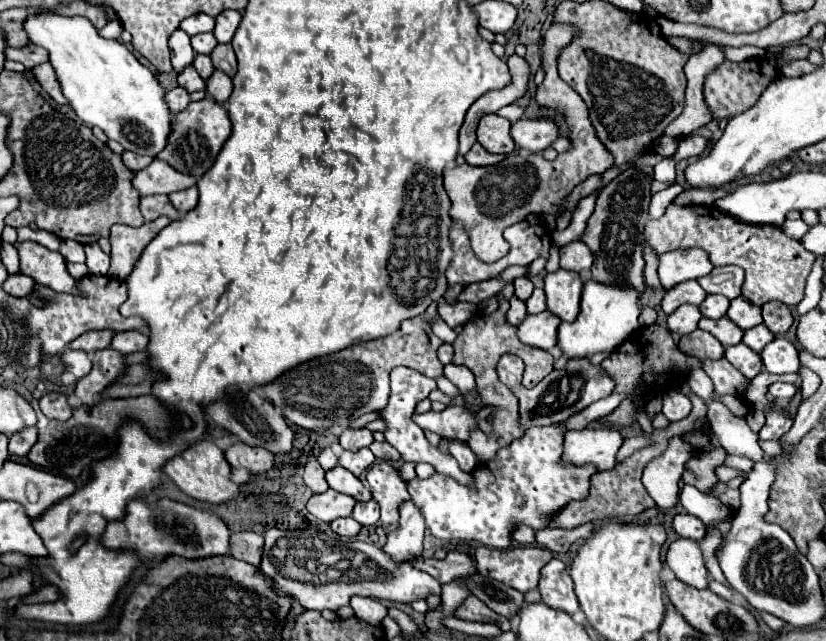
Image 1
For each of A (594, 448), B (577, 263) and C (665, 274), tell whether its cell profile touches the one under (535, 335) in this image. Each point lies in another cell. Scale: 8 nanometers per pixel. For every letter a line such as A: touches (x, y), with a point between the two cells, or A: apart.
A: apart
B: apart
C: apart

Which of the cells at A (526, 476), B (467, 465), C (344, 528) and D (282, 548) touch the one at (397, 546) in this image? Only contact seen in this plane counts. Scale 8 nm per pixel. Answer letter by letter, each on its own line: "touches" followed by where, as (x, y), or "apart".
A: touches (421, 513)
B: apart
C: apart
D: touches (392, 556)

